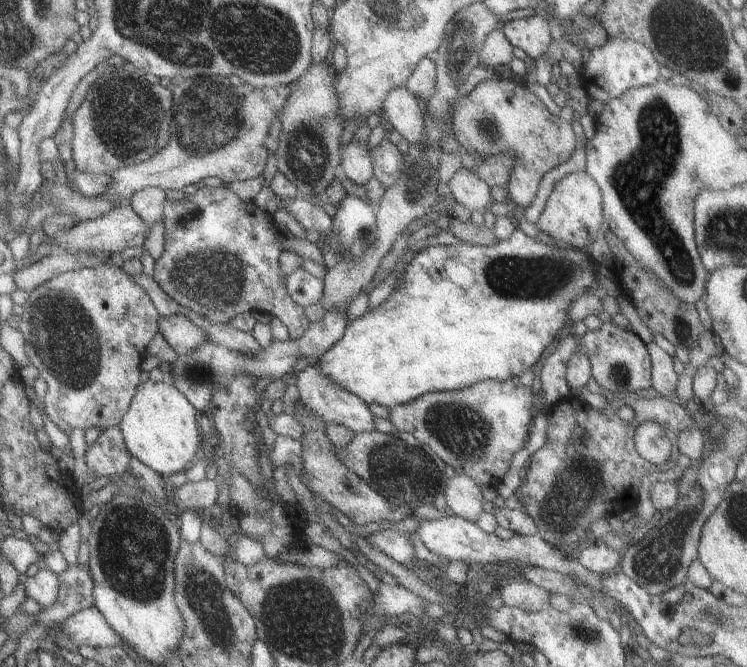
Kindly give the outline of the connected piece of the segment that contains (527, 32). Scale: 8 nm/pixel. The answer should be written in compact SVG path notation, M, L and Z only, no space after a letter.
M538 11L534 16L513 19L502 24L501 29L513 47L524 50L536 60L541 57L553 37L548 24L548 15Z

